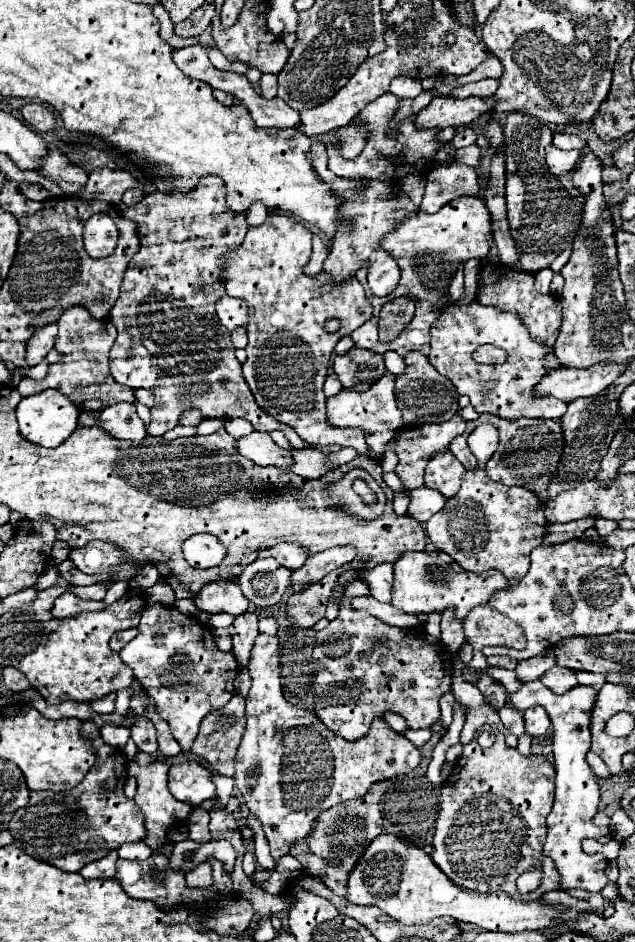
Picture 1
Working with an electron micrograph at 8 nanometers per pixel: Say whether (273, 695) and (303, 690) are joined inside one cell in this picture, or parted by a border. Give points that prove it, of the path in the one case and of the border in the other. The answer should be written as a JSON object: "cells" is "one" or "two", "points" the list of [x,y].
{"cells":"two","points":[[278,639],[280,642],[280,681],[285,698],[293,706],[313,710],[317,718],[333,734],[336,734]]}

